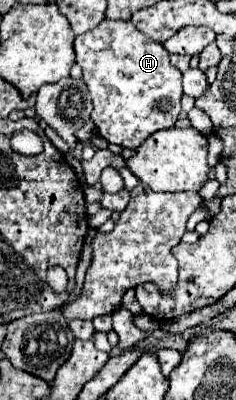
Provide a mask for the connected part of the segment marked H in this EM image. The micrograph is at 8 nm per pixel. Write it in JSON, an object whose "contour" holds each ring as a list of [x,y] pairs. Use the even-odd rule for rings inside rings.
{"contour":[[[103,20],[95,30],[79,34],[75,38],[75,54],[77,64],[83,70],[83,82],[89,88],[93,100],[91,120],[97,126],[97,132],[111,144],[119,144],[125,148],[141,146],[153,132],[173,128],[177,116],[181,112],[181,72],[171,66],[169,52],[163,44],[139,34],[131,22],[111,22]]]}

